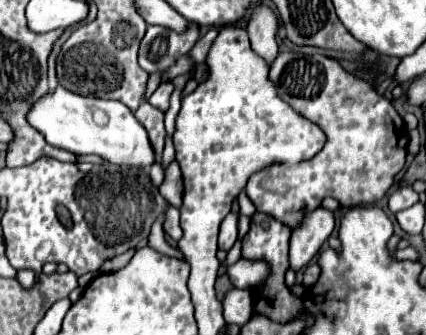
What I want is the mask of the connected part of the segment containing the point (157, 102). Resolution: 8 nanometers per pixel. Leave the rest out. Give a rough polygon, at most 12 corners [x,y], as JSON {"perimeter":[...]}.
{"perimeter":[[172,83],[162,85],[152,93],[148,103],[160,111],[168,111]]}

